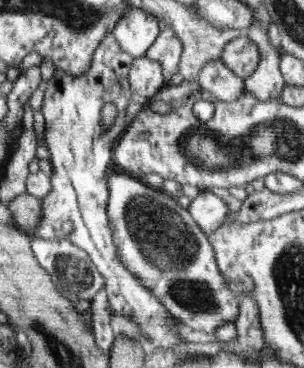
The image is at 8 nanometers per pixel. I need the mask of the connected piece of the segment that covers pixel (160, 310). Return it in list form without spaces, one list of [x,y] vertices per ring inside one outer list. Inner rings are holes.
[[[109,33],[95,49],[85,75],[73,77],[69,71],[56,69],[54,77],[46,82],[45,99],[41,106],[45,116],[45,137],[41,143],[51,153],[52,189],[41,202],[40,222],[28,228],[25,234],[31,240],[38,236],[44,239],[65,238],[82,248],[102,276],[112,312],[141,324],[142,335],[149,340],[149,349],[168,349],[187,343],[179,338],[181,330],[175,327],[171,314],[161,301],[146,286],[142,286],[141,281],[120,261],[107,215],[109,189],[105,174],[109,163],[113,162],[113,145],[129,126],[125,118],[128,105],[132,102],[128,77],[133,62],[134,58]],[[109,104],[117,109],[117,120],[105,132],[101,124],[101,109]]]

